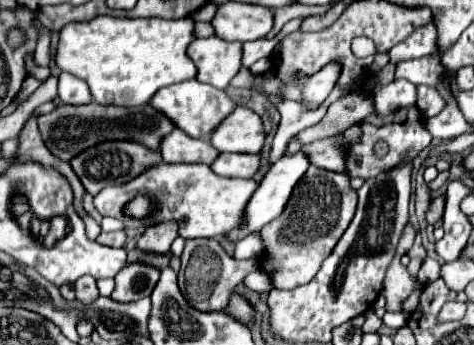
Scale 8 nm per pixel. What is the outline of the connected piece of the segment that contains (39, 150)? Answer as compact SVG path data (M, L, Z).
M28 118L28 122L24 124L22 128L22 134L20 134L20 160L36 160L44 166L52 166L56 168L58 172L62 172L68 182L72 184L72 190L74 190L74 204L78 208L78 212L82 212L82 196L84 196L84 186L80 184L78 176L72 172L70 164L68 162L62 162L60 158L52 156L50 150L44 146L42 142L42 136L38 132L38 126L36 126L36 118Z

